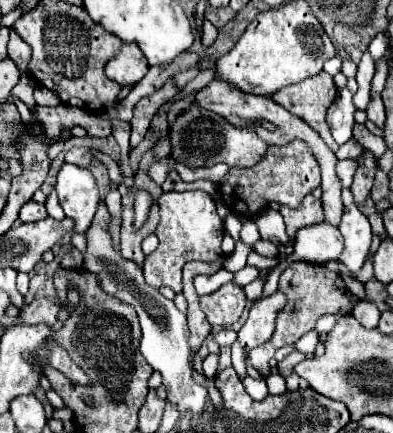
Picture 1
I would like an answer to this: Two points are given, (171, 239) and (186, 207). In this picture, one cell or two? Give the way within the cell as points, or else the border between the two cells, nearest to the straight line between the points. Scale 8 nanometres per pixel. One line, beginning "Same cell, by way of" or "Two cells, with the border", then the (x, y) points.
Same cell, by way of (173, 223)

